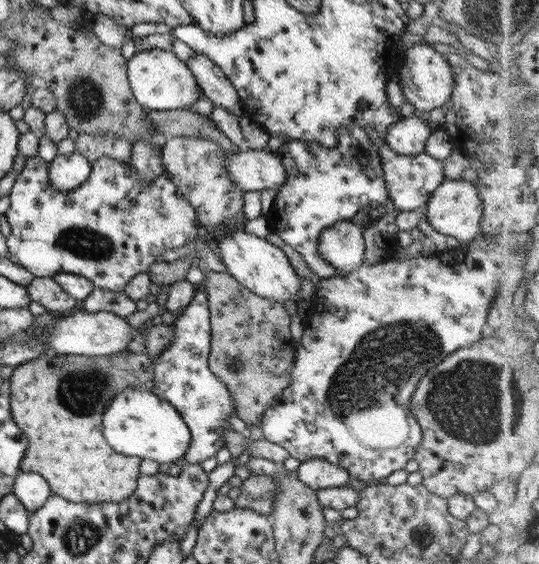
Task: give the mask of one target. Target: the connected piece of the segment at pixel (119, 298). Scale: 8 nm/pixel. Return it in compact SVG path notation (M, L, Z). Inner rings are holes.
M93 287L90 293L79 301L77 309L89 313L99 311L110 312L126 319L137 311L135 301L131 301L123 292L111 292L102 288Z

